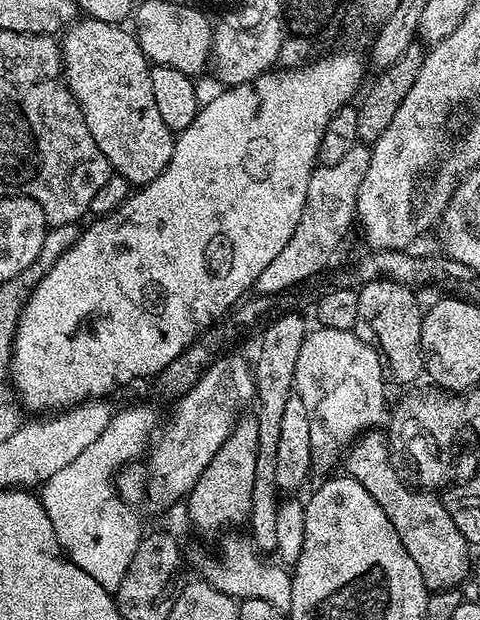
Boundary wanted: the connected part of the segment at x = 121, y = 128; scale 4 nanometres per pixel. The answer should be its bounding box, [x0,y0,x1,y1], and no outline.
[61,17,176,185]

